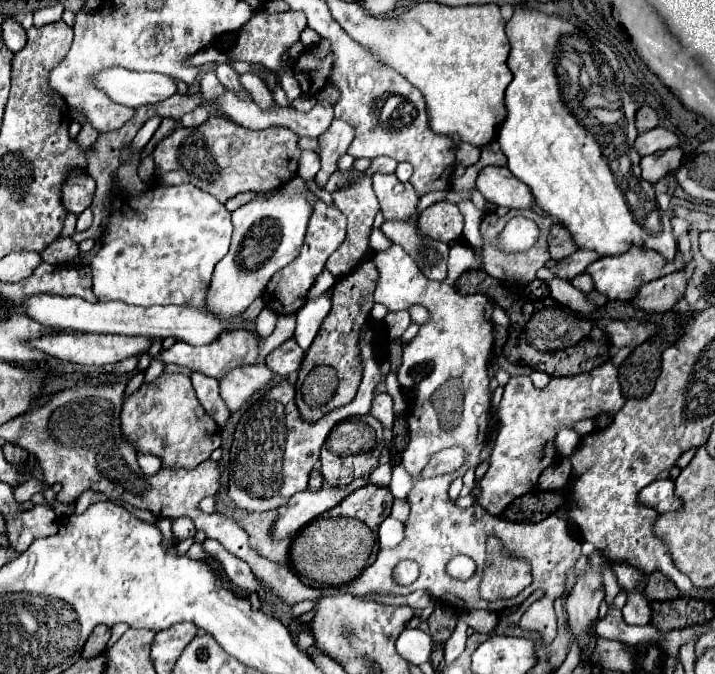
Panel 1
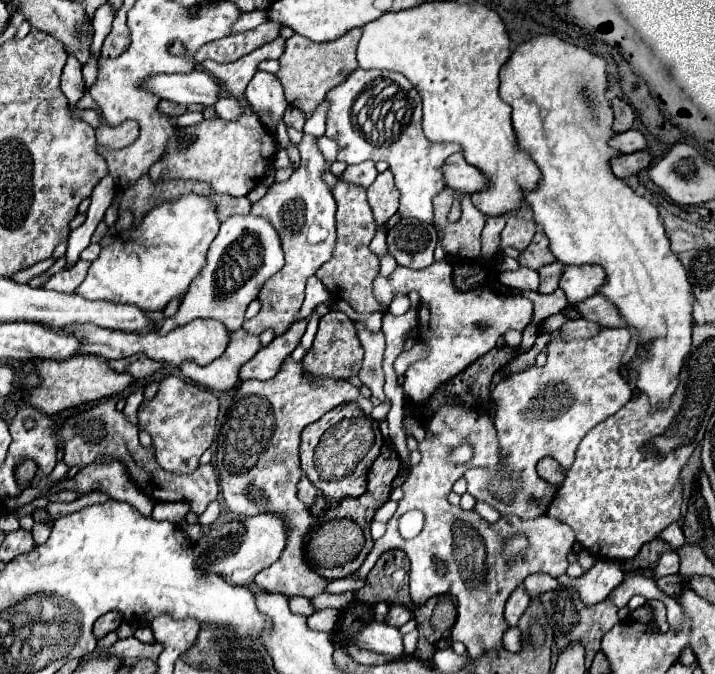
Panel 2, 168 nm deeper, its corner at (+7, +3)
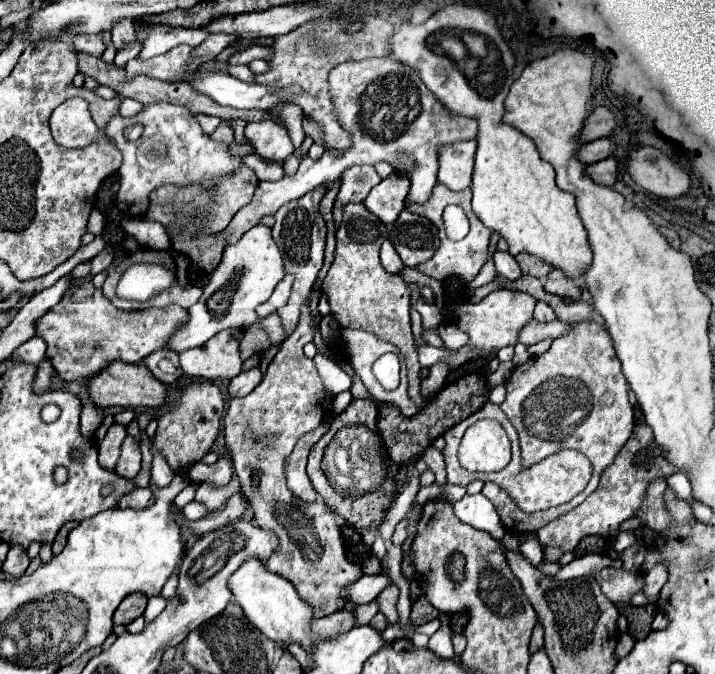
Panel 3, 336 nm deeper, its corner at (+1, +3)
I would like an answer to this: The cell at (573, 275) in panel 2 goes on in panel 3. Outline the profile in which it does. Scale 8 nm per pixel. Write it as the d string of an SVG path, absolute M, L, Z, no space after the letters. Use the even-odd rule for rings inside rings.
M561 270L549 272L543 288L545 288L547 292L551 292L551 294L557 294L557 296L561 296L561 298L571 298L571 300L579 300L581 294L583 294L583 290L577 288L575 282L573 282L567 274L563 274Z

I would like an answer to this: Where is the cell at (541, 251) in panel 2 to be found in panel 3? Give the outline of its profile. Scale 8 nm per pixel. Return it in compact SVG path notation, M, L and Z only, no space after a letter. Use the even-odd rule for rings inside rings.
M519 254L517 262L519 262L519 266L523 268L525 274L531 274L531 276L537 276L537 278L545 278L553 270L551 264L547 264L545 260L541 260L533 254Z

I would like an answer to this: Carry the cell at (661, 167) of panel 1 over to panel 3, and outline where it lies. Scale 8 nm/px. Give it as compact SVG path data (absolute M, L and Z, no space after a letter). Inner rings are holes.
M605 158L599 160L595 164L589 164L587 174L597 182L597 184L605 184L605 186L613 186L617 180L617 158Z

